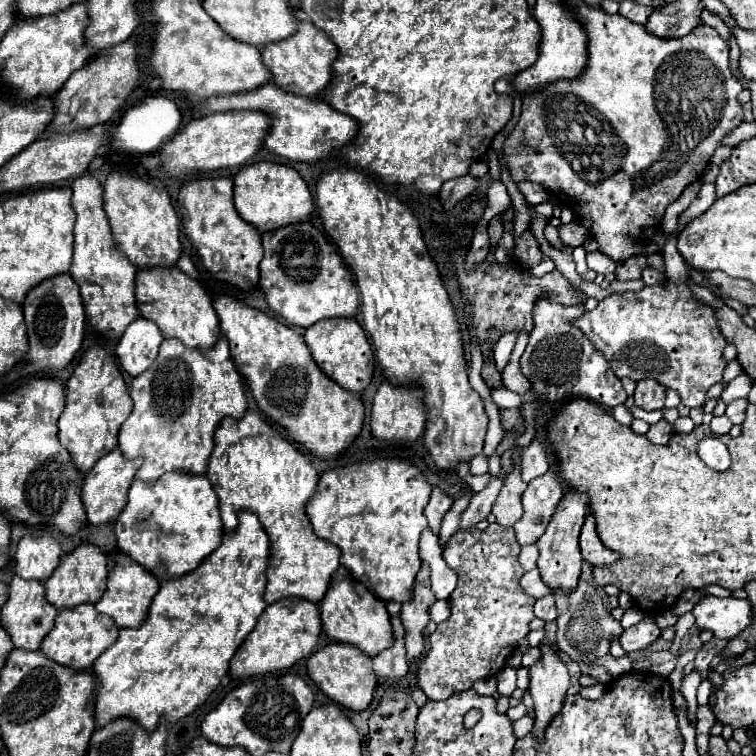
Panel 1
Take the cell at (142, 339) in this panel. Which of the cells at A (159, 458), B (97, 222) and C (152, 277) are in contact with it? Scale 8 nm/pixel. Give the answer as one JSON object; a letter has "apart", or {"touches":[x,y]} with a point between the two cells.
{"A":{"touches":[152,363]},"B":{"touches":[125,328]},"C":{"touches":[154,324]}}

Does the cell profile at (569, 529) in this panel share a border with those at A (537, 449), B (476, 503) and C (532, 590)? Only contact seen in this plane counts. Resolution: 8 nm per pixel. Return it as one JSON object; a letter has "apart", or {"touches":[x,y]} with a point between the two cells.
{"A":"apart","B":"apart","C":{"touches":[542,580]}}

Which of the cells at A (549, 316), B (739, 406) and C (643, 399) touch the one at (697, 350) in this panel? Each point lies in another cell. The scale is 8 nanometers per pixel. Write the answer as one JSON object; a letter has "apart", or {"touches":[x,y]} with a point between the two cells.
{"A":{"touches":[594,346]},"B":"apart","C":{"touches":[654,380]}}

